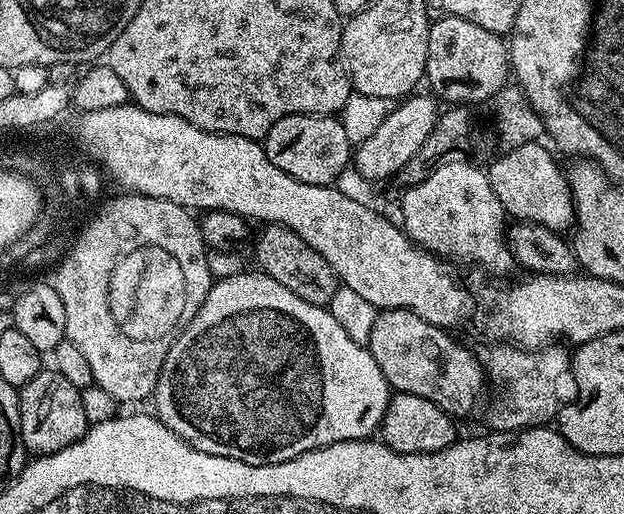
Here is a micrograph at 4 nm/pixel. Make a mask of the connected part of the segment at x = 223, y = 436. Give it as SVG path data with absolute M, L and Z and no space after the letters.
M242 271L230 277L214 280L212 287L209 288L207 299L203 299L195 315L180 326L179 332L173 337L171 347L167 351L151 398L156 417L175 435L179 435L179 439L187 442L192 449L198 449L207 455L230 457L248 465L274 465L283 463L287 459L295 459L312 449L327 447L331 443L364 441L372 438L381 428L381 420L389 406L391 390L387 379L383 379L383 371L379 371L379 363L375 363L369 348L355 343L355 339L351 339L351 335L347 335L343 327L339 327L339 319L335 319L333 312L326 306L307 303L307 299L299 299L295 291L287 291L283 283L271 279L264 271L256 272Z

